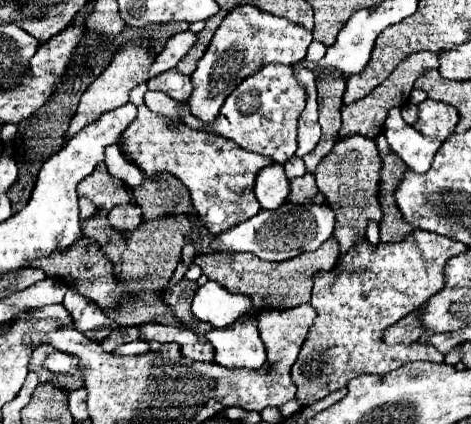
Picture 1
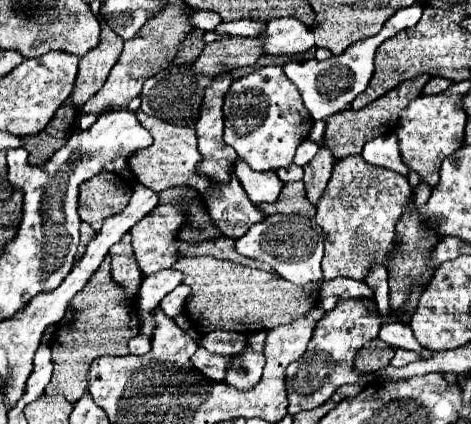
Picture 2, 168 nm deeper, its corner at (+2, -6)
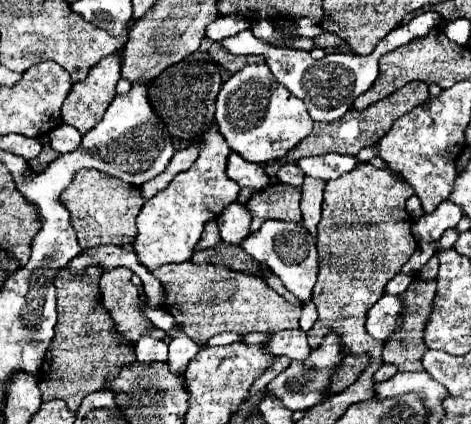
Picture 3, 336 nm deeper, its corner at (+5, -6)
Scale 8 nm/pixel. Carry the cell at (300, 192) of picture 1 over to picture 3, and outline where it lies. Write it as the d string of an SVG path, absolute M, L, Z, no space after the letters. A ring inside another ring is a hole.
M274 183L272 187L268 187L268 191L252 193L246 207L252 213L252 233L258 231L260 225L268 219L282 219L294 223L302 221L300 187Z

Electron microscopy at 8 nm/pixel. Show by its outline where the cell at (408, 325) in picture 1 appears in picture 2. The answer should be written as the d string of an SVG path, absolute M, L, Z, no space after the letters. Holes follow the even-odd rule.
M373 339L371 343L365 343L359 353L355 355L355 369L363 373L375 373L377 369L383 369L393 359L395 349L381 339Z

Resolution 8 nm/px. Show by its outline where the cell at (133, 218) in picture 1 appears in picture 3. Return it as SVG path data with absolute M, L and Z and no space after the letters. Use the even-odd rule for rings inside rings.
M114 267L106 269L100 279L100 293L104 307L116 321L116 327L120 333L126 335L128 341L136 343L140 335L150 333L154 337L164 339L164 331L148 329L148 321L142 317L138 309L138 289L132 285L132 271L128 267Z

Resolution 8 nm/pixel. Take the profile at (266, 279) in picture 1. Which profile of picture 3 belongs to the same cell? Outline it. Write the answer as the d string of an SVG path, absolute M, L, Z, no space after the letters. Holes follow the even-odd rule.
M192 261L160 267L160 271L154 271L152 275L158 277L164 287L164 309L176 319L180 327L184 327L186 335L198 345L204 345L210 337L224 331L248 335L254 331L298 329L302 307L288 303L258 275L238 273L214 263L196 265Z

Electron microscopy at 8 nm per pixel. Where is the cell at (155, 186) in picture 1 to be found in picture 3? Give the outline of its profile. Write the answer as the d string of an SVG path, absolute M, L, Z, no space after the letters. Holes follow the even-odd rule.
M220 241L212 249L194 251L192 261L194 263L220 263L220 265L224 265L228 269L234 269L234 271L244 271L244 273L260 275L258 263L252 261L250 255L240 245L230 245L226 241Z

